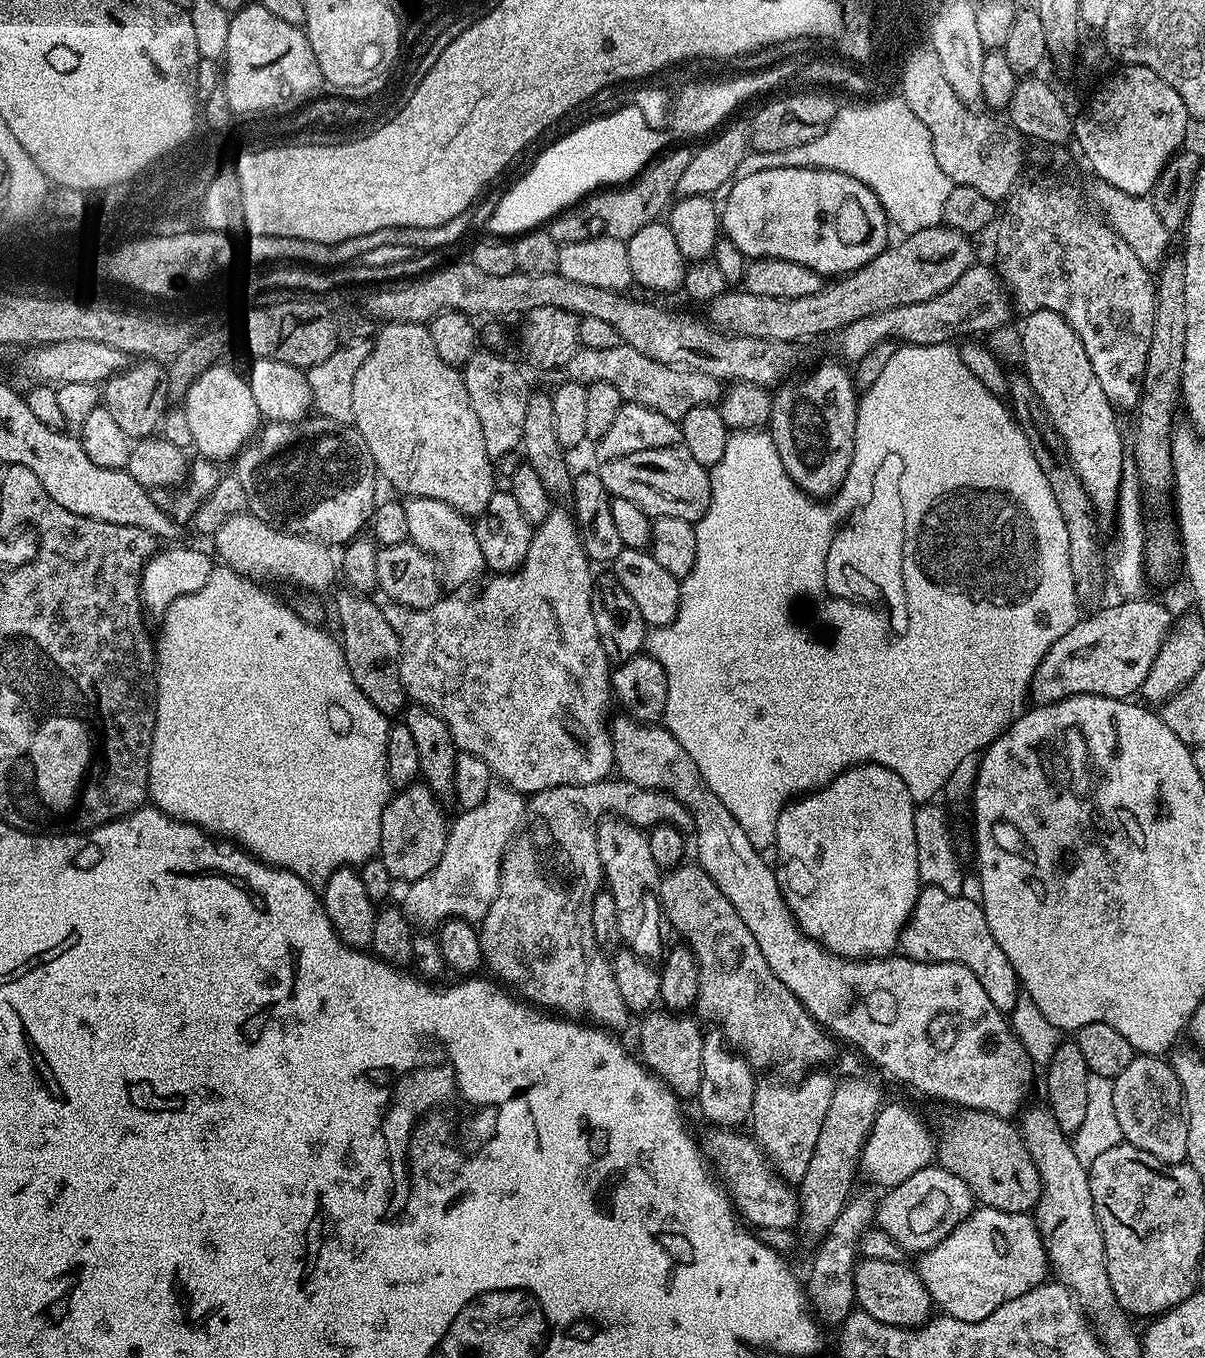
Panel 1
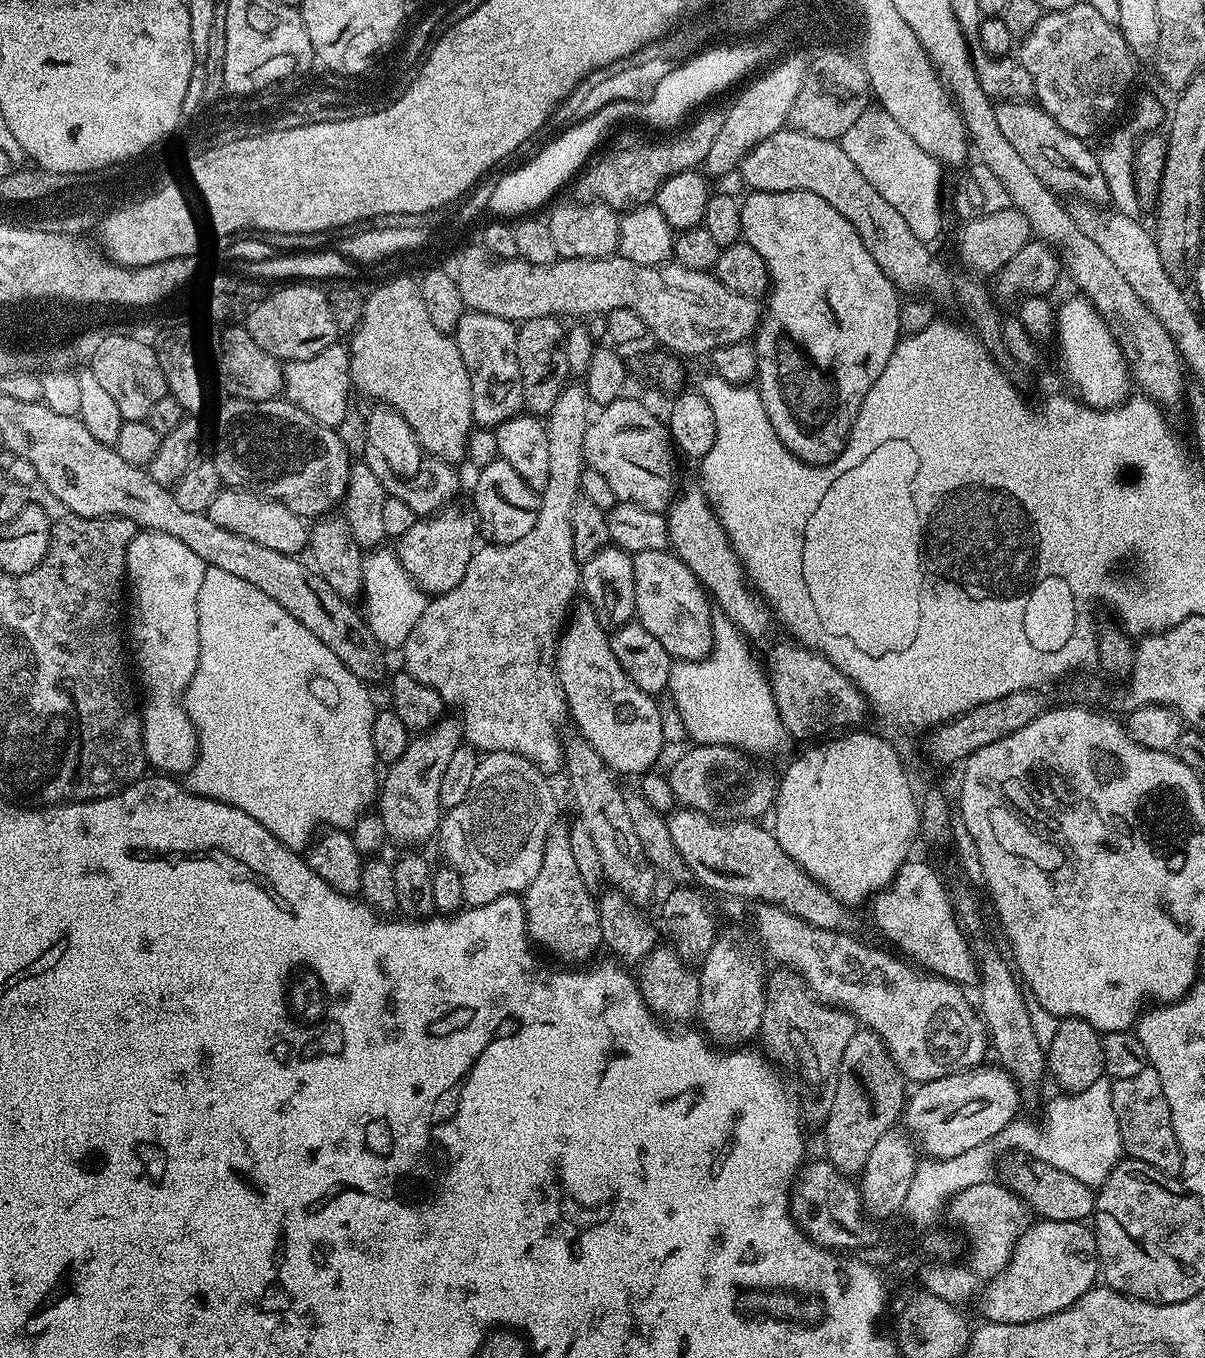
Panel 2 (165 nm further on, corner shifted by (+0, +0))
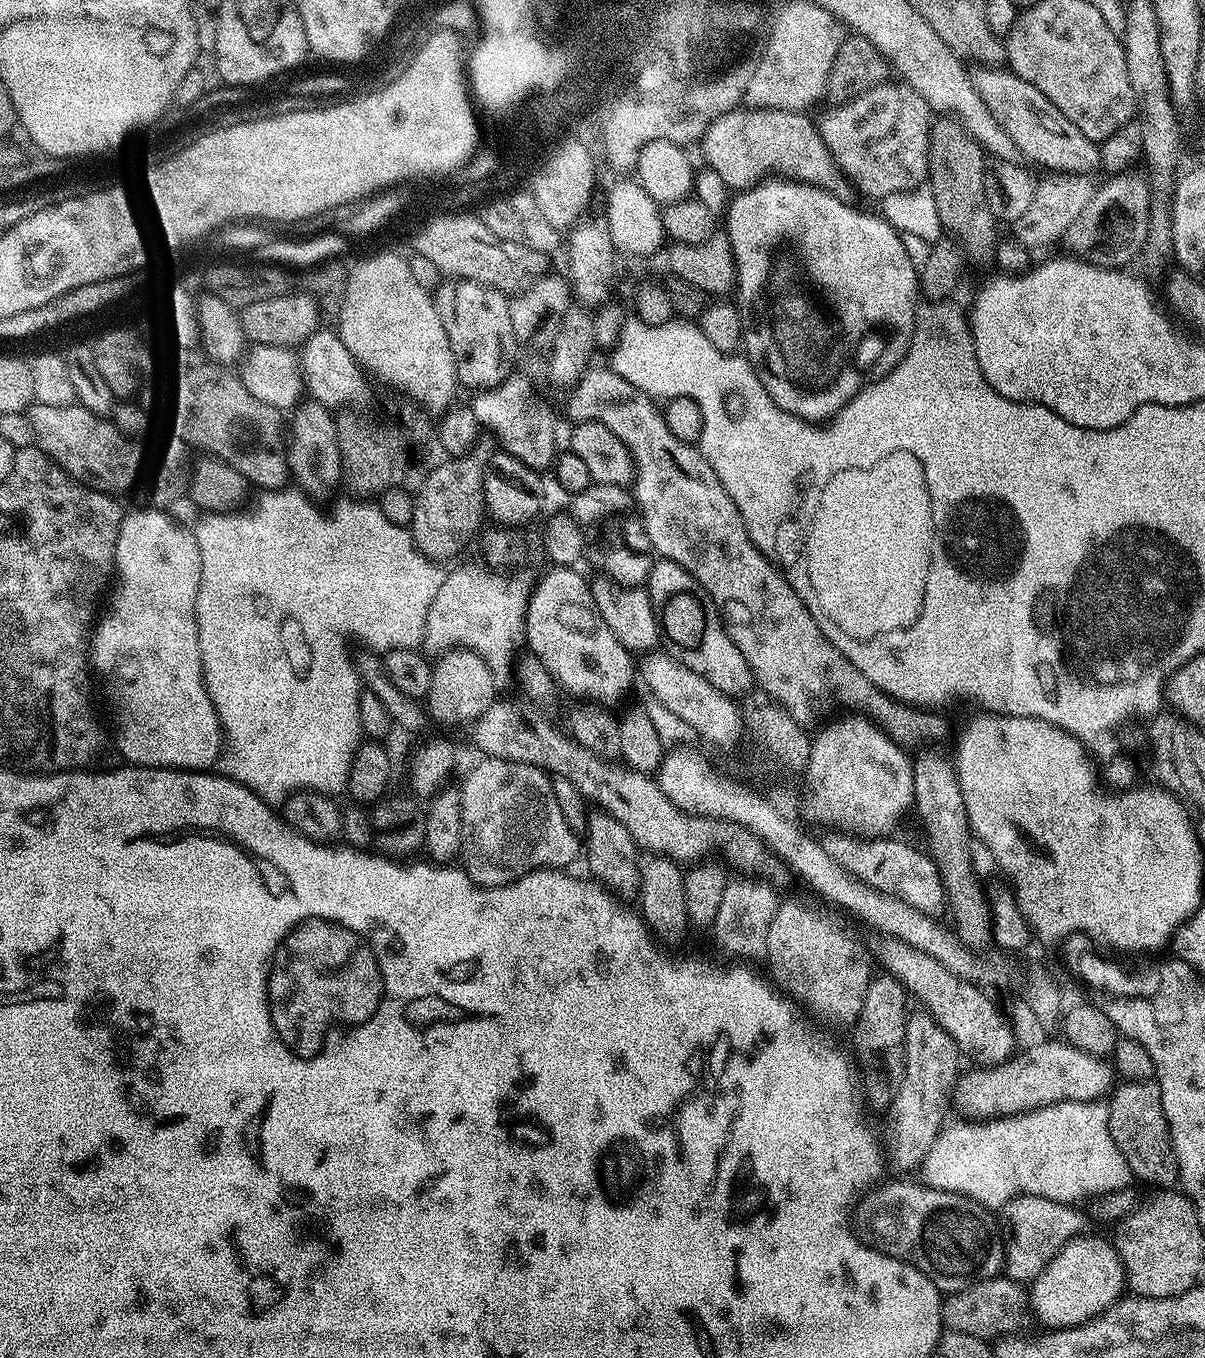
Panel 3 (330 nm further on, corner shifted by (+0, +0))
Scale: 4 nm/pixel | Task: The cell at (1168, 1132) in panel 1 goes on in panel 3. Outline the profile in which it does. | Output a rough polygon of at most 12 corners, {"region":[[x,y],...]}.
{"region":[[1117,1083],[1110,1138],[1141,1185],[1175,1185],[1162,1090]]}

